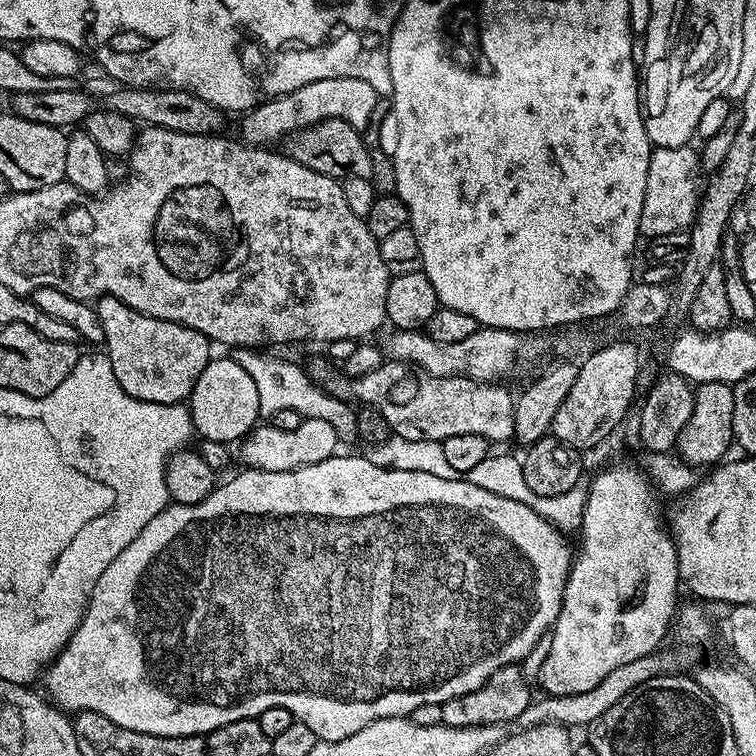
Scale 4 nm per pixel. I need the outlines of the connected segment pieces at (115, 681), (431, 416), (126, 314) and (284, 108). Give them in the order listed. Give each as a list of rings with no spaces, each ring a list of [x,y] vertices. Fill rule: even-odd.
[[[337,454],[326,458],[326,462],[314,462],[314,466],[302,466],[298,470],[286,470],[285,472],[257,472],[255,470],[243,470],[233,480],[228,480],[213,488],[212,493],[206,499],[197,504],[173,504],[162,509],[157,516],[150,518],[146,526],[142,526],[142,534],[106,566],[102,578],[94,586],[92,596],[88,599],[88,608],[84,611],[82,622],[74,630],[74,634],[68,639],[67,646],[57,654],[56,659],[47,665],[43,673],[42,681],[48,687],[47,695],[51,703],[68,714],[78,712],[93,712],[102,714],[102,718],[110,718],[118,726],[126,730],[134,730],[142,734],[154,734],[155,736],[204,736],[208,732],[218,730],[230,722],[250,720],[258,718],[266,710],[274,706],[282,706],[290,710],[290,714],[299,723],[310,726],[314,730],[317,741],[341,740],[350,738],[350,734],[358,734],[362,726],[370,726],[370,722],[378,722],[382,718],[394,718],[402,716],[411,717],[414,710],[423,704],[445,704],[450,698],[470,694],[470,690],[478,690],[485,684],[498,669],[511,664],[520,664],[527,661],[529,654],[549,635],[550,629],[555,624],[560,607],[564,601],[564,587],[568,581],[568,572],[572,568],[574,559],[573,549],[568,549],[569,537],[555,528],[550,520],[542,518],[530,506],[522,502],[514,502],[514,498],[502,498],[498,494],[490,494],[490,490],[482,490],[480,486],[474,486],[466,478],[438,478],[434,474],[422,474],[418,470],[394,470],[374,466],[374,462],[367,460],[363,454],[356,456],[343,456]],[[128,576],[128,612],[120,612],[120,580]]]
[[[327,359],[316,360],[310,367],[310,375],[317,384],[326,385],[331,396],[377,408],[386,418],[391,431],[414,442],[442,441],[454,438],[454,434],[478,434],[489,442],[512,440],[514,430],[513,393],[508,393],[503,383],[472,380],[468,376],[432,376],[403,360],[382,362],[374,371],[351,376],[328,369]]]
[[[102,296],[95,301],[98,322],[102,322],[103,351],[114,366],[118,386],[142,402],[159,404],[184,404],[198,382],[198,374],[206,370],[210,341],[198,330],[178,322],[150,318],[113,296]]]
[[[322,78],[322,82],[310,82],[310,86],[298,86],[290,94],[275,96],[265,104],[259,104],[243,117],[239,139],[251,146],[272,146],[304,128],[327,120],[345,120],[350,126],[365,129],[370,122],[370,114],[378,106],[374,86],[362,82],[362,78]]]

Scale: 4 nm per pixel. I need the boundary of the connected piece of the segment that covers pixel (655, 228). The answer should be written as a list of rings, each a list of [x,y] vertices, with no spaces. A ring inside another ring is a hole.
[[[653,147],[650,154],[650,170],[646,170],[646,198],[642,198],[642,218],[640,231],[646,237],[665,238],[684,234],[696,221],[696,211],[700,205],[702,184],[696,179],[702,176],[697,149]]]

